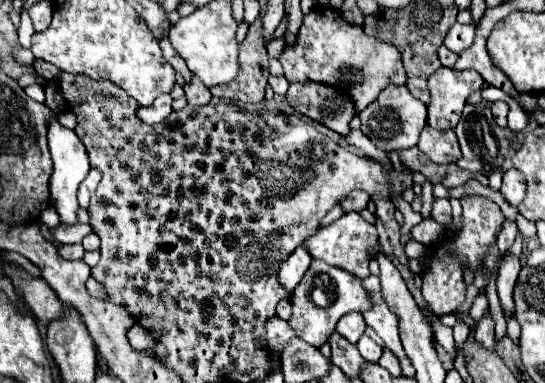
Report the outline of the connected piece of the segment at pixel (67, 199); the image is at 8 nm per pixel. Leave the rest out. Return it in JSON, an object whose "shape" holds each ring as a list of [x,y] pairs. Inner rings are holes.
{"shape":[[[51,120],[49,130],[47,130],[47,140],[49,140],[51,158],[53,158],[53,174],[51,174],[51,182],[49,182],[53,206],[63,224],[77,224],[77,210],[79,210],[77,188],[87,178],[87,174],[91,170],[87,150],[83,146],[83,142],[77,138],[77,134],[69,128],[63,128],[57,120]]]}

